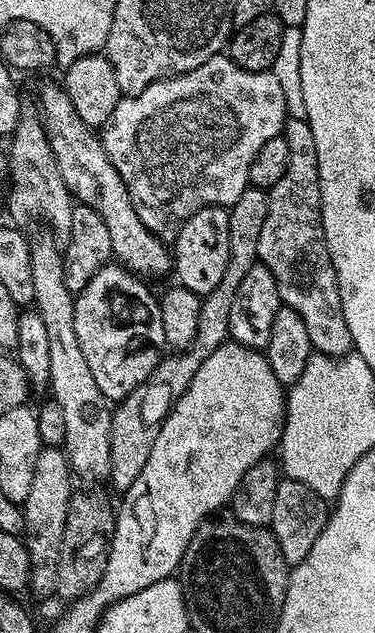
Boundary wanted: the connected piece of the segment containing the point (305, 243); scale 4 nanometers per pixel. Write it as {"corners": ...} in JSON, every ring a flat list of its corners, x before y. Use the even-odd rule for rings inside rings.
{"corners":[[292,117,286,119,284,136,288,140,288,169,268,191,268,220,264,220,264,228,260,228,258,262,276,276,283,303,300,312,308,328,311,347,328,357,343,358,354,350,354,341,344,320,336,268,324,236,316,140,306,119]]}

